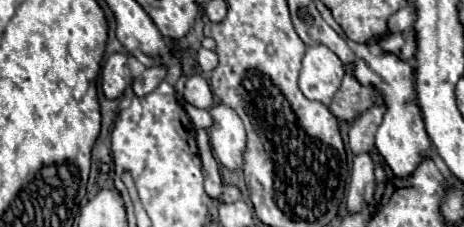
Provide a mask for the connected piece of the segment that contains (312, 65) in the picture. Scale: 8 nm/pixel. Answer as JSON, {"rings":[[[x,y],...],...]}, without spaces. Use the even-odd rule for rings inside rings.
{"rings":[[[321,44],[309,46],[299,74],[299,90],[309,100],[331,104],[335,92],[341,86],[343,76],[345,68],[337,54],[333,54],[327,46]]]}

